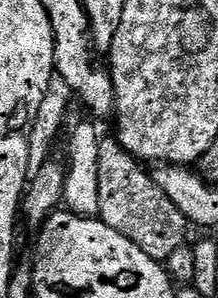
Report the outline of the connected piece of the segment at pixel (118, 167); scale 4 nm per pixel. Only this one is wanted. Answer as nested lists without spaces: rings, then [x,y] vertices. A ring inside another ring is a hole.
[[[101,138],[99,156],[100,209],[98,217],[109,228],[116,229],[148,257],[161,263],[187,244],[190,222],[156,183],[151,172],[133,155],[127,153],[117,138]]]

